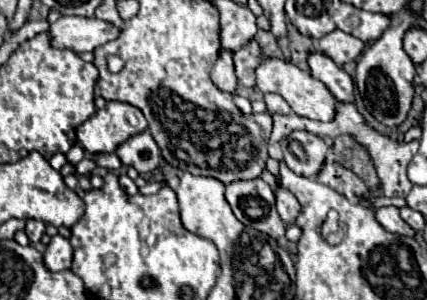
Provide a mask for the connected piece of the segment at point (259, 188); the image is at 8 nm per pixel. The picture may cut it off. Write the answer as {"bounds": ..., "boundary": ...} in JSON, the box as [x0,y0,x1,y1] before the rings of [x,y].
{"bounds":[225,179,285,239],"boundary":[[[263,179],[229,183],[225,199],[243,225],[273,239],[285,237],[285,225],[275,209],[275,193]]]}

